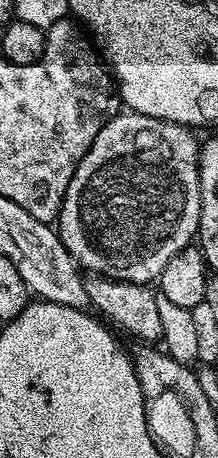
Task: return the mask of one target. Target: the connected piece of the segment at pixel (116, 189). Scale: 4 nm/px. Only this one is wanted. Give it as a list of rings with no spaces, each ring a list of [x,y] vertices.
[[[128,110],[118,111],[116,116],[105,123],[103,130],[99,130],[99,134],[95,134],[95,142],[91,142],[87,154],[83,154],[83,158],[67,186],[67,194],[61,203],[61,213],[55,221],[55,231],[61,237],[63,246],[86,273],[106,276],[109,280],[152,285],[160,277],[163,266],[167,266],[167,262],[171,262],[171,258],[175,258],[175,254],[179,254],[179,250],[190,247],[194,243],[200,226],[201,190],[198,157],[201,155],[202,145],[193,136],[196,135],[192,128],[185,128],[182,124],[172,124],[159,118],[147,118],[147,114]]]

